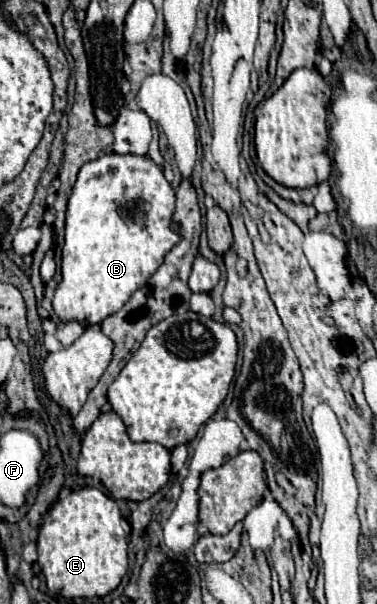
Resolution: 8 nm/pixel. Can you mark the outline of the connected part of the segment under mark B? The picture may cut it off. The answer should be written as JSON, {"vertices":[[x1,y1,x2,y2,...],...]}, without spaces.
{"vertices":[[104,153,102,157,98,157,96,161,88,161,82,165,78,179,72,187,72,195,68,199,68,211,66,211,66,243,62,249,62,283,56,287,56,295,52,301,52,307,56,311,56,315,62,321,86,321,86,323,102,323,106,317,118,313,124,303,132,297,132,293,136,289,140,289,142,285,146,285,146,281,156,273,156,269,164,263,164,257,168,255,168,251,180,241,180,233,174,229,172,223,172,213,174,213,174,201,176,201,176,193,172,189,172,185,168,183,168,179,162,173,162,167,158,167,148,155,118,155,118,153]]}

